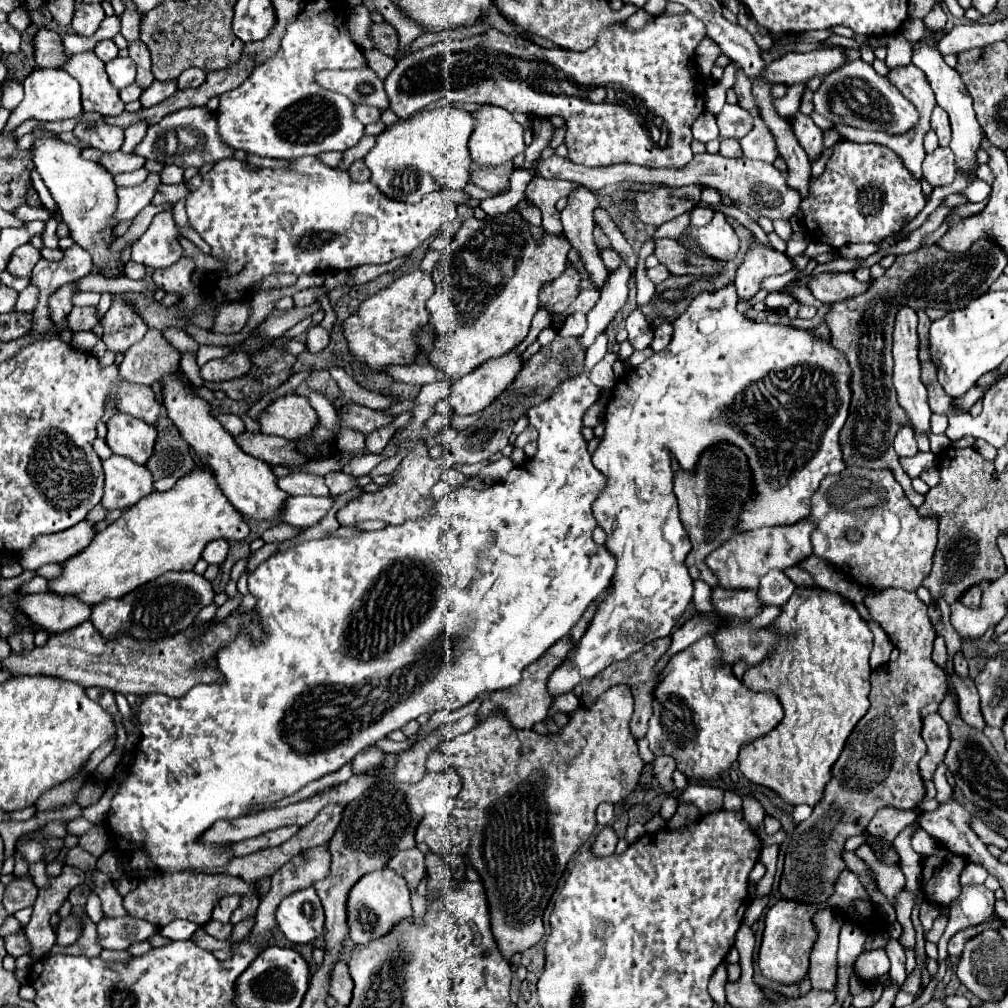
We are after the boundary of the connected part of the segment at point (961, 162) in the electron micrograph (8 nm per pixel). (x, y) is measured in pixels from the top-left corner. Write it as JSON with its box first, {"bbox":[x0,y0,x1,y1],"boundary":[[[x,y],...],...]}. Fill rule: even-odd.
{"bbox":[912,30,984,178],"boundary":[[[928,30],[928,38],[926,40],[920,40],[920,48],[914,52],[912,56],[912,62],[926,74],[934,94],[936,94],[936,100],[938,100],[938,106],[944,108],[950,116],[950,126],[952,126],[952,142],[950,142],[950,150],[954,152],[954,164],[956,164],[956,172],[958,174],[964,174],[964,176],[970,176],[974,178],[976,176],[976,168],[978,168],[978,162],[976,162],[976,150],[980,148],[980,142],[984,138],[984,132],[974,116],[974,108],[972,108],[972,100],[970,100],[970,94],[966,92],[966,86],[962,84],[958,72],[950,66],[944,64],[942,60],[942,54],[936,50],[936,38],[932,38],[934,32]]]}

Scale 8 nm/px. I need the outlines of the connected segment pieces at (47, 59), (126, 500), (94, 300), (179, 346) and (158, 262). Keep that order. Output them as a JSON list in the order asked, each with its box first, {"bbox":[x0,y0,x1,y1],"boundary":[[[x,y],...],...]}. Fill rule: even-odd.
[{"bbox":[34,28,68,68],"boundary":[[[48,28],[38,30],[38,34],[34,38],[34,46],[36,46],[36,64],[40,68],[62,68],[68,60],[68,56],[64,54],[64,48],[62,48],[60,34],[56,34]]]},{"bbox":[102,456,152,510],"boundary":[[[110,456],[102,462],[106,472],[106,486],[102,504],[108,510],[114,508],[130,508],[140,498],[148,496],[152,488],[152,476],[146,466],[134,464],[126,456]]]},{"bbox":[72,292,100,306],"boundary":[[[78,292],[72,296],[74,306],[92,306],[92,304],[98,304],[98,300],[100,300],[100,294],[96,292]]]},{"bbox":[162,327,199,354],"boundary":[[[170,327],[163,330],[162,333],[164,338],[181,354],[186,352],[197,353],[199,344],[182,329]]]},{"bbox":[132,210,182,270],"boundary":[[[172,210],[154,216],[148,230],[132,246],[132,260],[154,270],[164,270],[182,258],[180,228],[172,218]]]}]

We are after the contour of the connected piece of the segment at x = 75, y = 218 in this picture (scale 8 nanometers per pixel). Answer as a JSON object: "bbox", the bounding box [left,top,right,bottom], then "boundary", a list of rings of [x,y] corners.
{"bbox":[32,130,124,278],"boundary":[[[34,130],[36,140],[32,144],[32,160],[36,164],[36,170],[40,172],[44,184],[48,186],[54,202],[58,204],[62,220],[70,228],[70,236],[78,246],[90,252],[92,264],[100,268],[100,274],[106,278],[118,278],[124,276],[124,266],[120,262],[120,252],[112,252],[110,246],[114,244],[114,214],[118,206],[116,196],[116,184],[112,180],[112,174],[106,172],[96,162],[84,160],[80,156],[80,148],[72,144],[64,144],[56,138],[52,138],[44,130]]]}

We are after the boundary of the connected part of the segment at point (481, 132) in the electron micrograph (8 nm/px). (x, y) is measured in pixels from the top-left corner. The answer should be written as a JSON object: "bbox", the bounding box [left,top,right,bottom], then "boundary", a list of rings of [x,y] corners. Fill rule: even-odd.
{"bbox":[470,106,524,166],"boundary":[[[482,106],[472,112],[474,116],[474,132],[470,134],[470,158],[478,166],[498,166],[508,160],[512,160],[516,154],[524,152],[524,130],[522,126],[512,118],[510,112],[498,106]]]}

